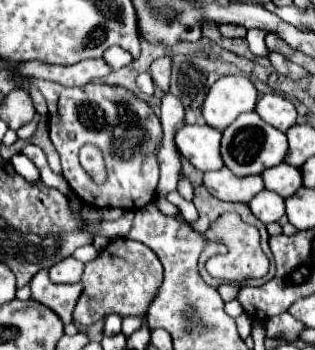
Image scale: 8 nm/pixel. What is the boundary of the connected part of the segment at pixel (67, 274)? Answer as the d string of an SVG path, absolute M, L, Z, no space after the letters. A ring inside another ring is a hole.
M75 258L61 260L59 264L55 264L55 268L49 270L49 278L55 284L75 284L81 280L81 276L83 276L83 262Z

